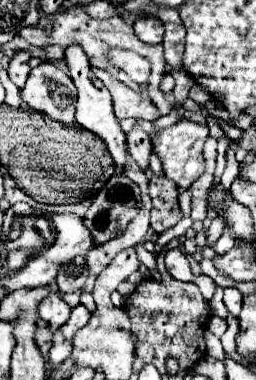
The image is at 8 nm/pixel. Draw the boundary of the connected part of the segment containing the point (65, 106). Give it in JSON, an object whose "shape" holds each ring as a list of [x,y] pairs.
{"shape":[[[41,62],[37,68],[31,68],[27,84],[21,90],[21,100],[53,120],[63,124],[75,122],[77,88],[73,80],[51,62]]]}

